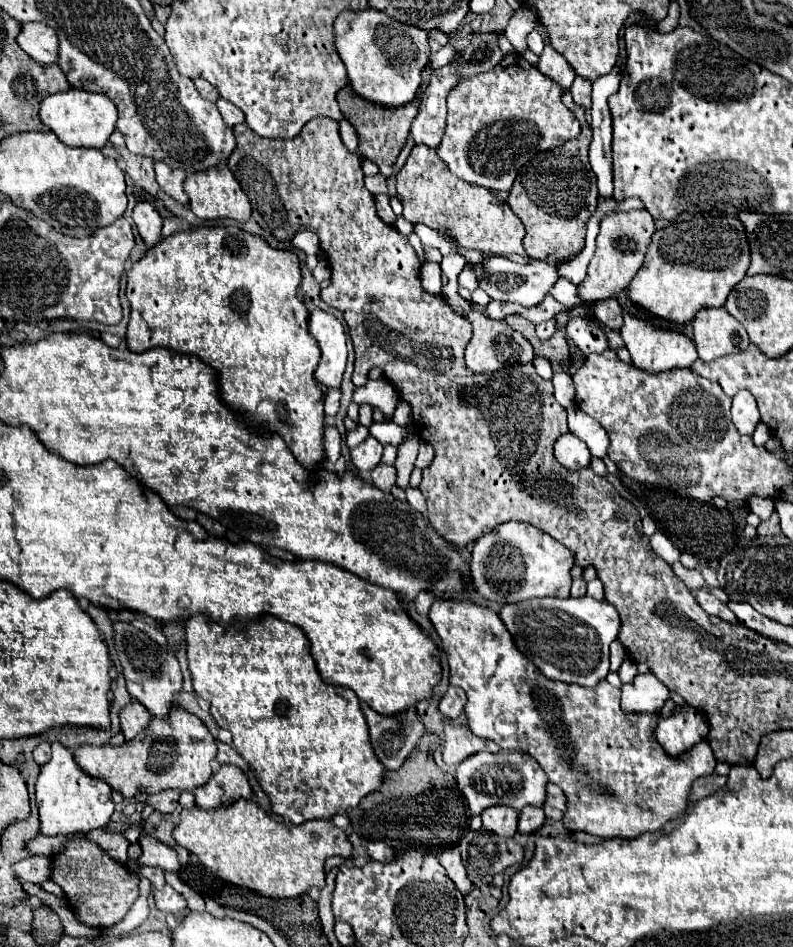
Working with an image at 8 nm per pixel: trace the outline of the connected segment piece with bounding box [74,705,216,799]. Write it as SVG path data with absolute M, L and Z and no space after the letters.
M174 705L174 713L170 713L170 717L166 717L166 721L158 721L158 717L152 717L146 731L138 733L138 737L134 737L134 741L126 741L120 747L114 747L114 745L102 745L102 747L80 745L74 751L76 763L86 773L108 781L108 785L112 789L120 791L126 799L130 799L138 793L158 793L158 791L164 791L164 789L194 791L196 787L204 785L210 779L210 775L212 775L210 763L212 763L214 757L216 757L216 741L210 735L210 731L206 729L206 725L196 715L184 711L178 705Z

